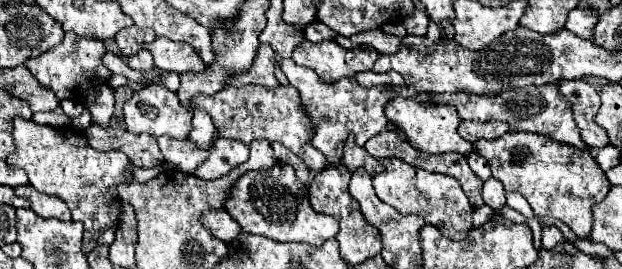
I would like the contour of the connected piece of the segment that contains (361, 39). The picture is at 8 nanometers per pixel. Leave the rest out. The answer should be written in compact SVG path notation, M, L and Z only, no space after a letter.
M371 30L371 32L363 32L363 34L356 34L351 38L343 38L343 36L337 36L335 42L347 50L351 48L357 48L357 46L373 46L379 54L393 54L397 48L399 48L399 42L401 38L399 36L391 36L391 34L385 34L381 30Z

